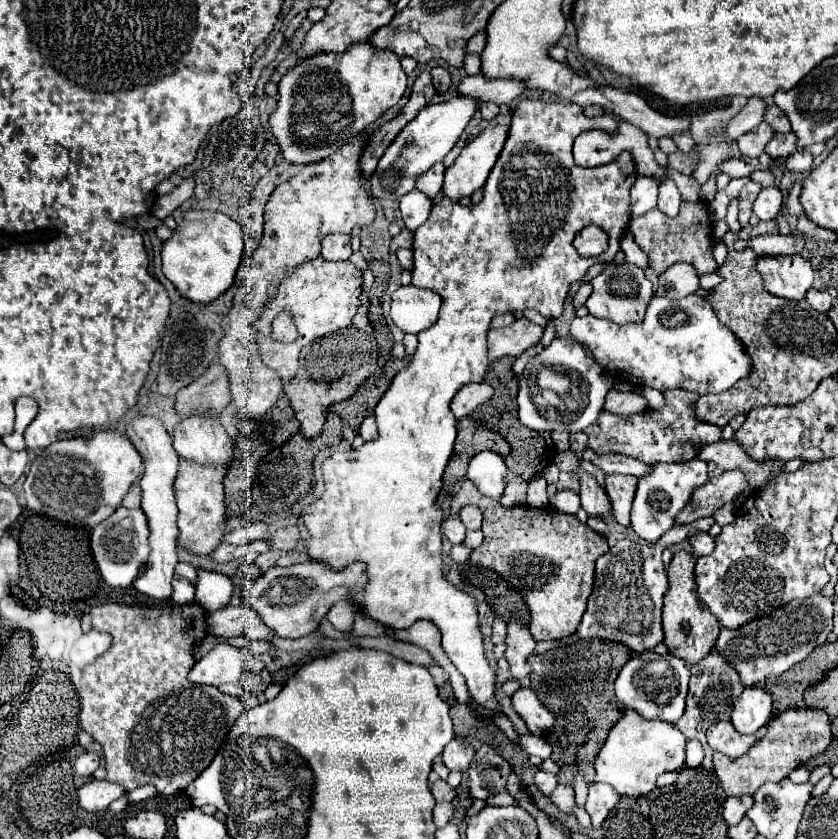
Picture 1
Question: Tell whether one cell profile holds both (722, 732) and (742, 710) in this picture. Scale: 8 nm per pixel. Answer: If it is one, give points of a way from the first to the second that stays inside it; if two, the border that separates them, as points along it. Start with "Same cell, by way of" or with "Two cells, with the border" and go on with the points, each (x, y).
Two cells, with the border (730, 721), (730, 724), (733, 724), (733, 727), (743, 735), (757, 735), (758, 731), (764, 725), (768, 724)

